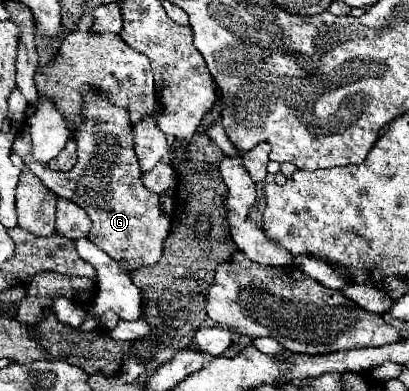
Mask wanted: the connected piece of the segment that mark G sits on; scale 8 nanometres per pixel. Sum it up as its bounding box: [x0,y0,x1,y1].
[29,90,169,266]

